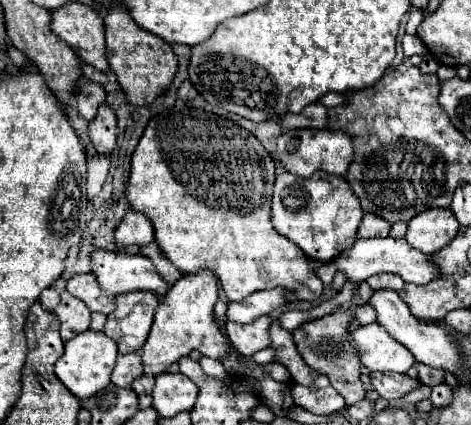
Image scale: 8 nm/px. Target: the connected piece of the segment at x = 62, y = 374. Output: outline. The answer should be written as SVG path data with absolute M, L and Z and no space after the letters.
M89 329L65 341L65 353L55 363L55 375L77 399L89 399L111 383L109 377L115 367L115 359L117 359L117 343L103 331Z

